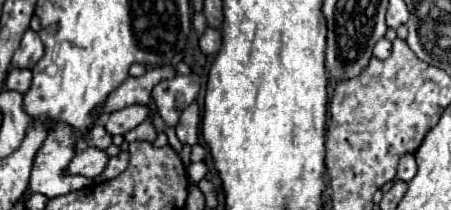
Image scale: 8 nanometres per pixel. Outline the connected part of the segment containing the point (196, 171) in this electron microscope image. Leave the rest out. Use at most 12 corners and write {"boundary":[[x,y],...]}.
{"boundary":[[190,163],[186,169],[190,183],[198,183],[206,175],[206,165]]}

